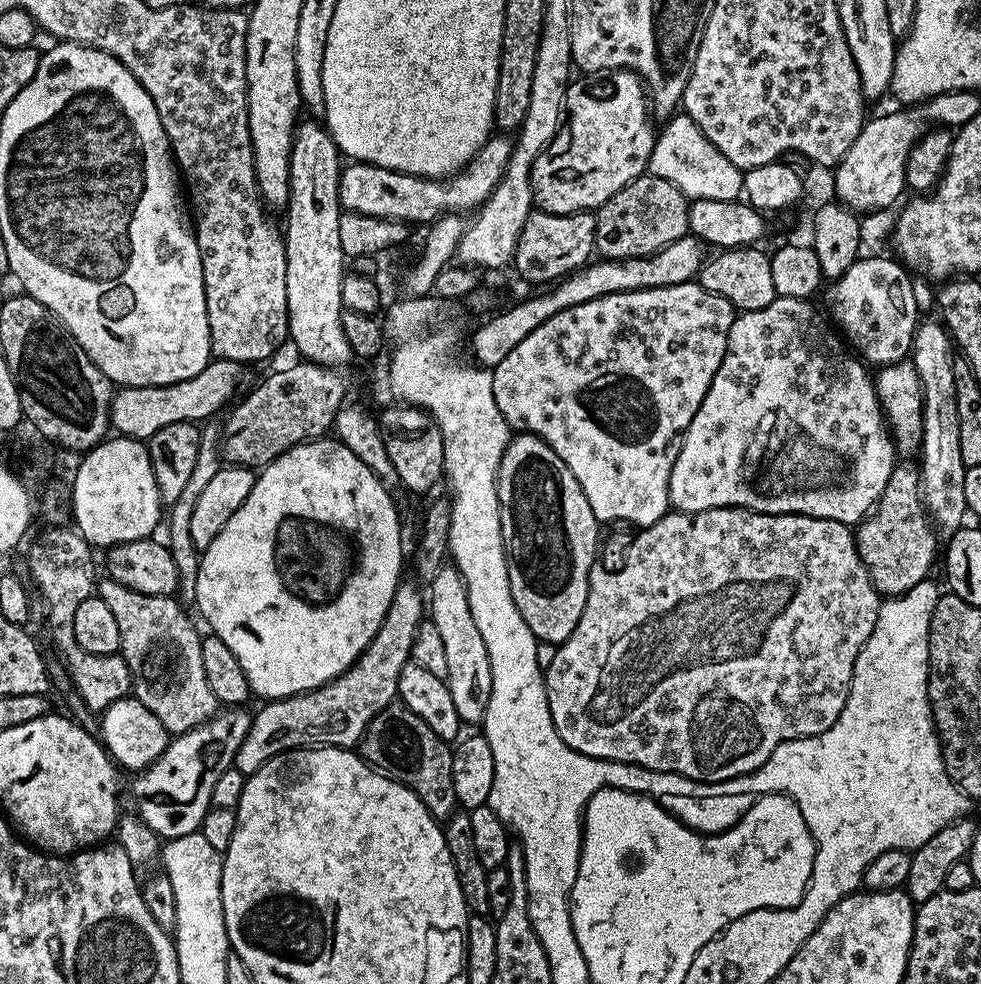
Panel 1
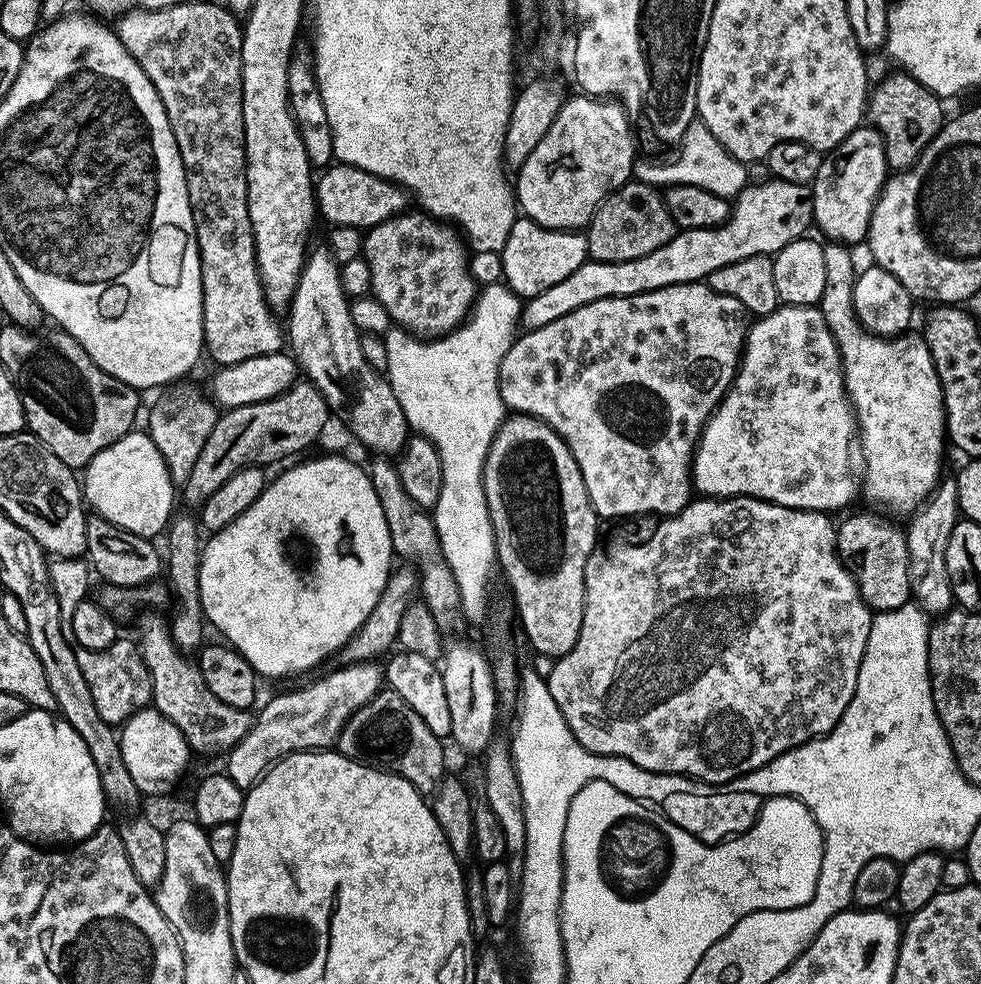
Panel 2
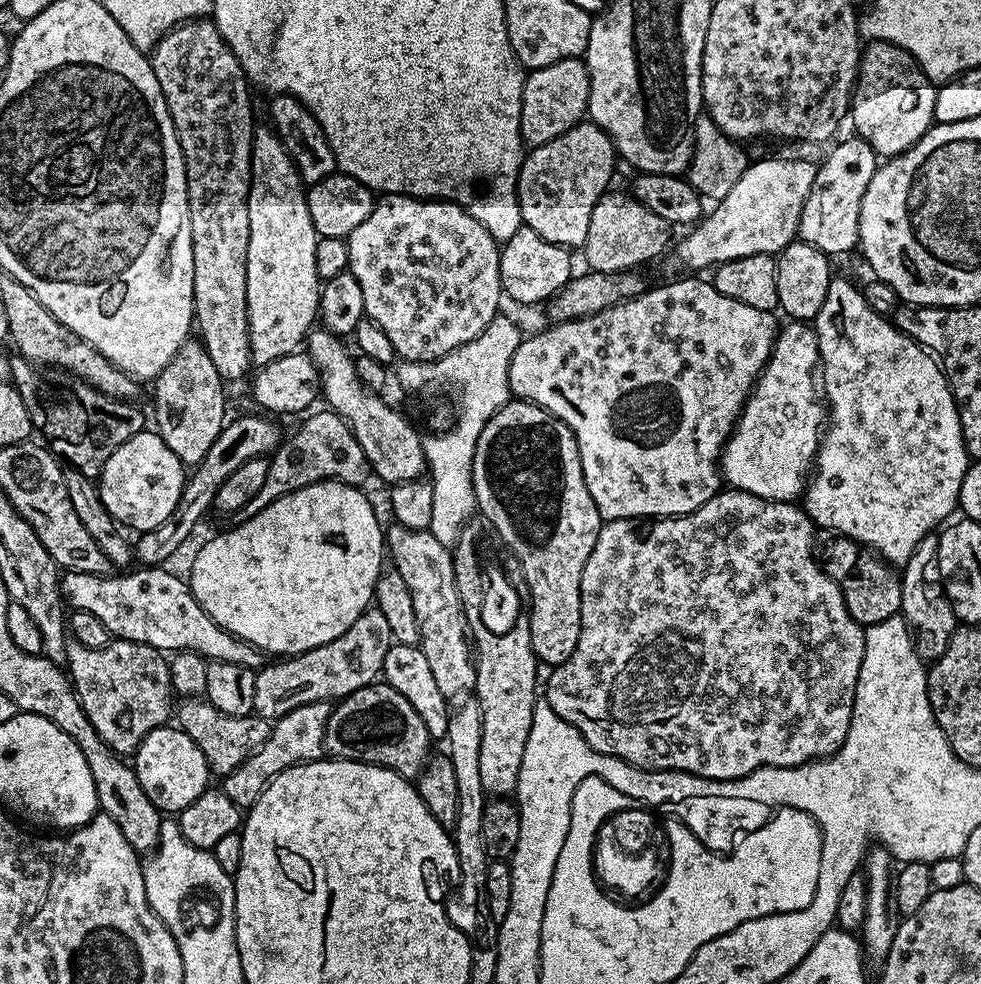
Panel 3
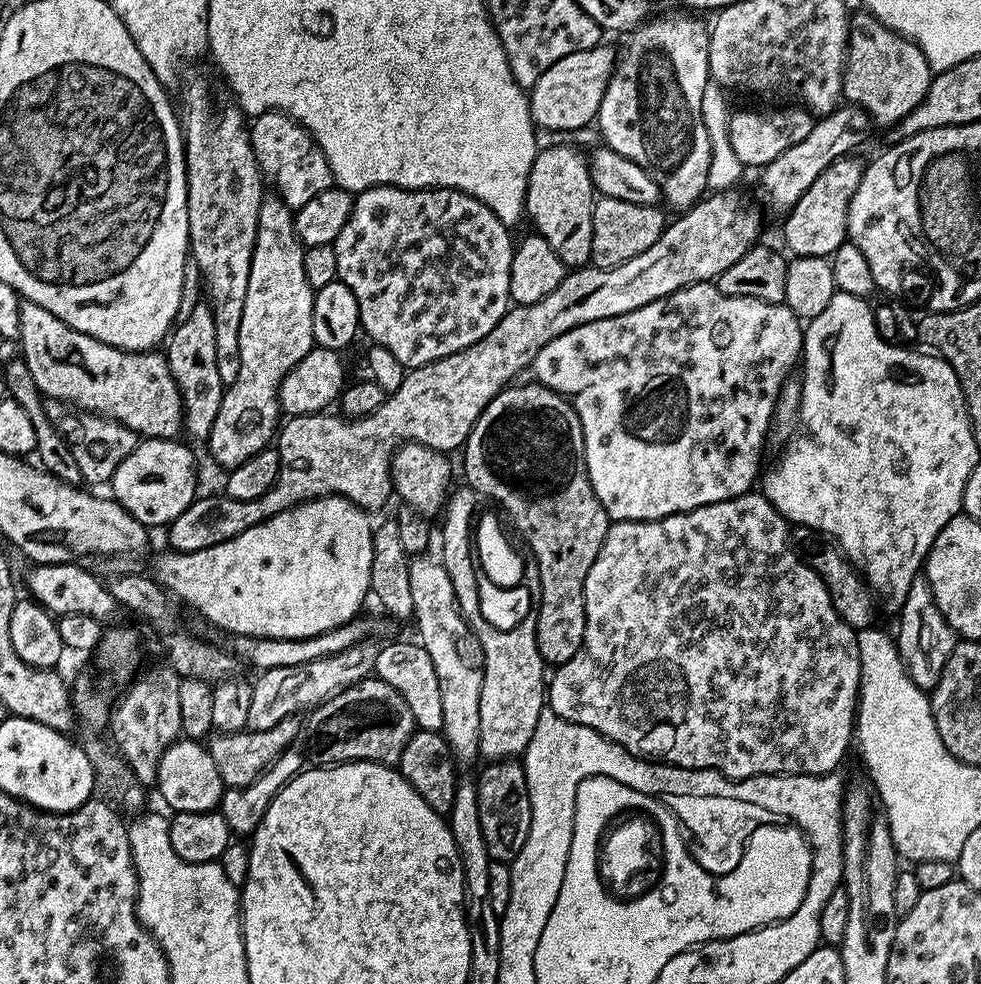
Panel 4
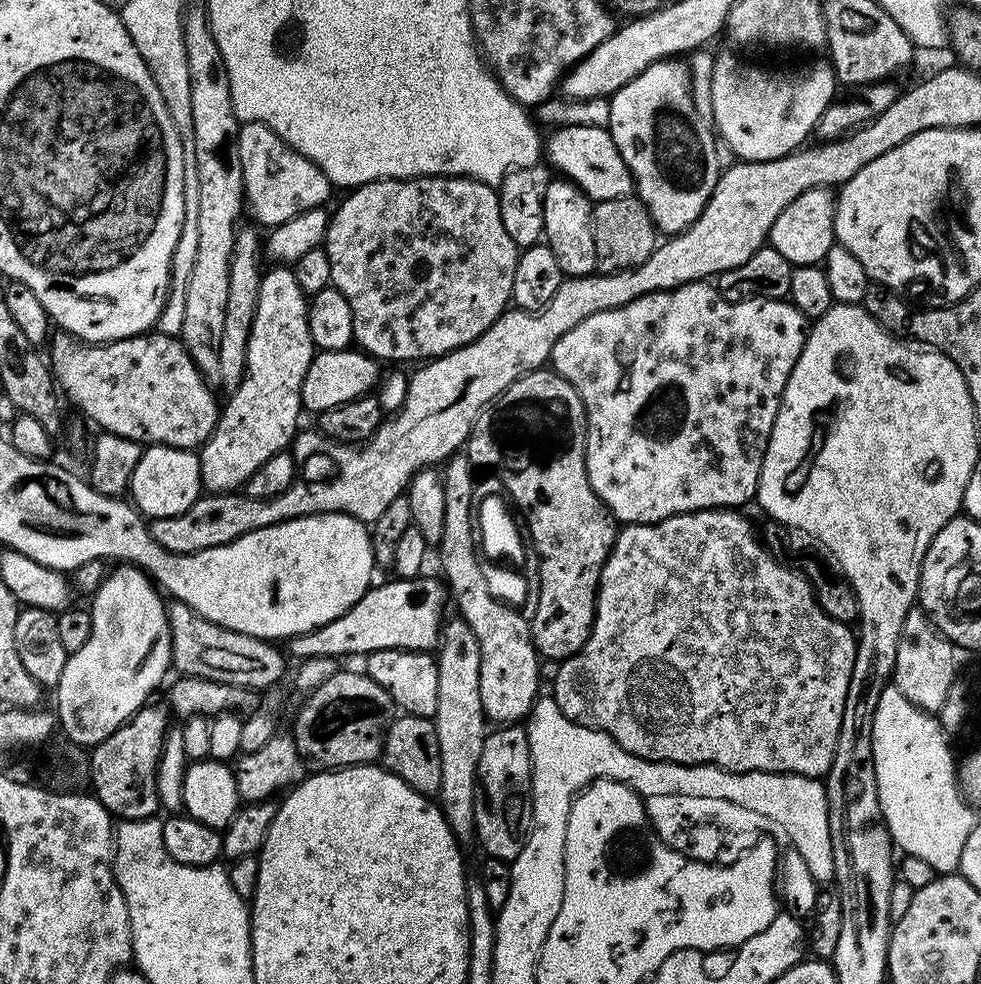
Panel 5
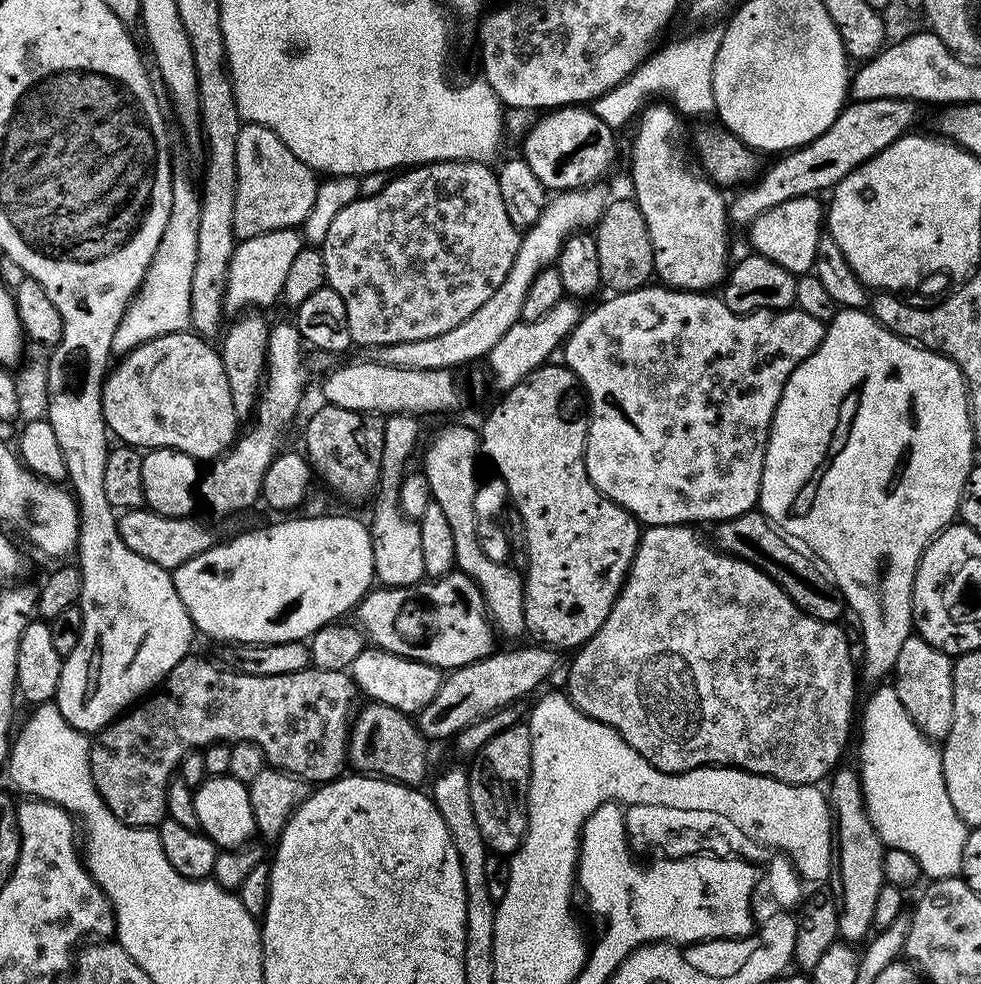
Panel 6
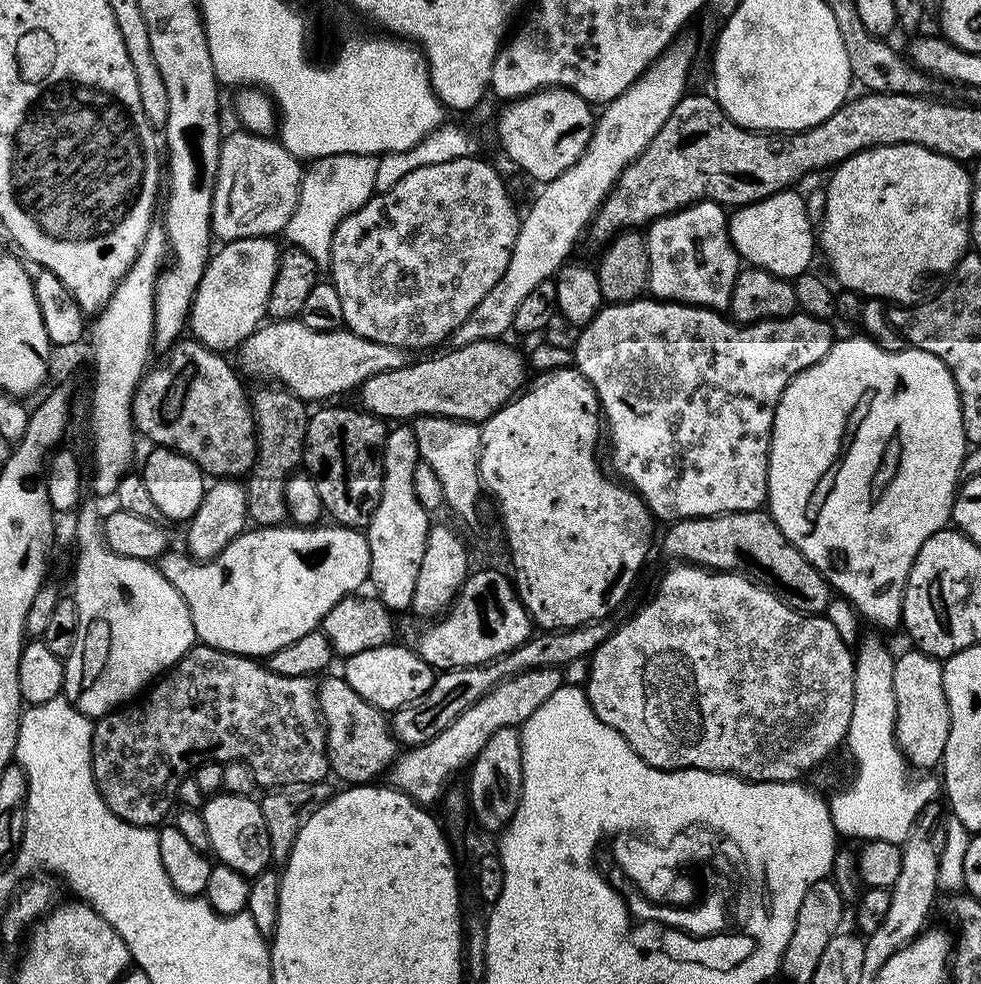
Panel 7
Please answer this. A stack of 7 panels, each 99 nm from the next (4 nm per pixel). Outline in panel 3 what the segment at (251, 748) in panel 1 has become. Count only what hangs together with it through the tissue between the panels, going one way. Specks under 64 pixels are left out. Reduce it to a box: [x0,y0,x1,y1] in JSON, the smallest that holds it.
[222,701,333,810]

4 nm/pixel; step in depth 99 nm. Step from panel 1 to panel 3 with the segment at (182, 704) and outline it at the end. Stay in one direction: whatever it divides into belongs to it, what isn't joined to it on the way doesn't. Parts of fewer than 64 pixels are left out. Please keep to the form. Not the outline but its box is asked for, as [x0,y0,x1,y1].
[178,698,273,778]

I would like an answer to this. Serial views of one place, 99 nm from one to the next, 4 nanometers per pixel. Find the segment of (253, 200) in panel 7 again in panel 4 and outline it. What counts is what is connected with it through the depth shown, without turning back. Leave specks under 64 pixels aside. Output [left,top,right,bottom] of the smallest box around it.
[248,112,333,210]

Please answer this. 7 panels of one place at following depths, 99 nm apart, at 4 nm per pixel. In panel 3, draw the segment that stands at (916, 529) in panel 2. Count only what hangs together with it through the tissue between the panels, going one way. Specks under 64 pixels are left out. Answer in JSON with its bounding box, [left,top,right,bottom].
[900,534,958,662]

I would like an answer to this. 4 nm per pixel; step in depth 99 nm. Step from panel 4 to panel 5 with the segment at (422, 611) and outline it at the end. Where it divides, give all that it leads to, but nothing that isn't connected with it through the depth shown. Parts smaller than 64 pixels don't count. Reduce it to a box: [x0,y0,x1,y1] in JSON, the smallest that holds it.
[434,618,486,845]

